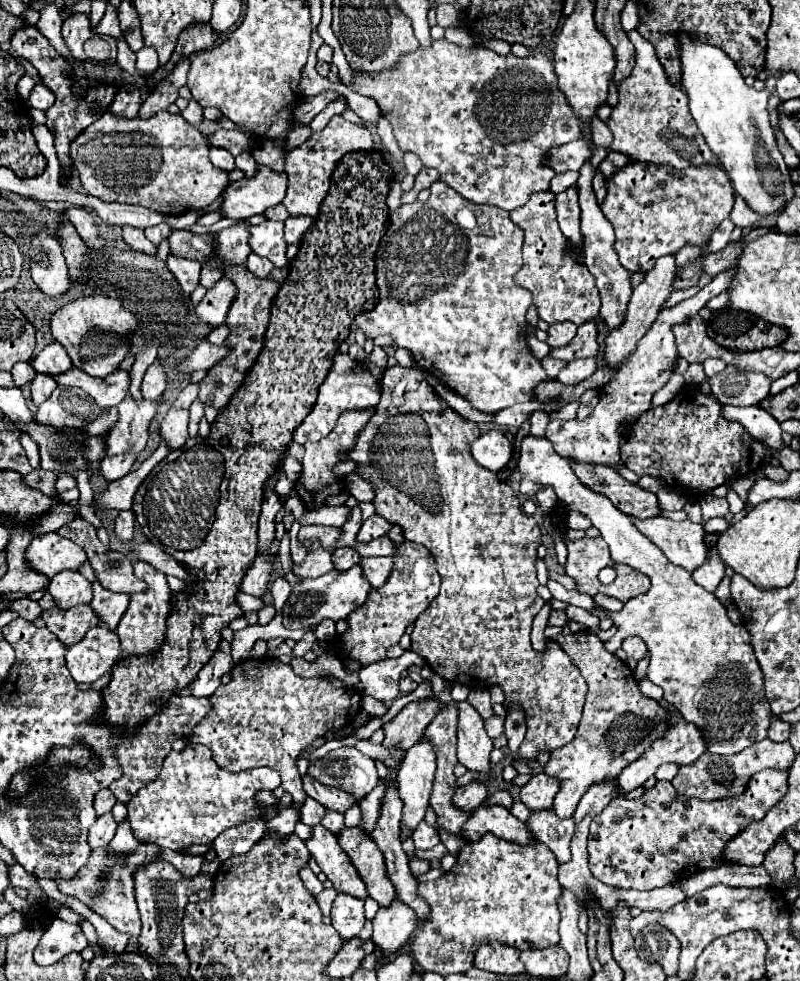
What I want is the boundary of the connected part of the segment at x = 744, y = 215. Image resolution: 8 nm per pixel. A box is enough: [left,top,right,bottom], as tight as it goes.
[731,198,759,230]

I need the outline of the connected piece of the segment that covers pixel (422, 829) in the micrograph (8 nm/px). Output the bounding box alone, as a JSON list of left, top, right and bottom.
[413,820,439,850]

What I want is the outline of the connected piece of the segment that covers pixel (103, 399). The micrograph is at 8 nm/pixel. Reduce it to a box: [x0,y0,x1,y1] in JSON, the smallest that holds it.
[53,368,129,408]

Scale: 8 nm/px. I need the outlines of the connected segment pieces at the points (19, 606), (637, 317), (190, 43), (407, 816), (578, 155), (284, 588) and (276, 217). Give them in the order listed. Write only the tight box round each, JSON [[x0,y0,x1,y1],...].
[[9,598,41,620],[605,254,675,372],[171,24,219,66],[397,740,435,830],[545,138,595,174],[271,578,291,612],[264,203,289,222]]

